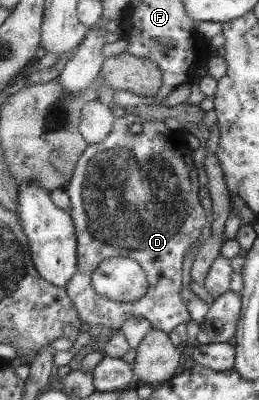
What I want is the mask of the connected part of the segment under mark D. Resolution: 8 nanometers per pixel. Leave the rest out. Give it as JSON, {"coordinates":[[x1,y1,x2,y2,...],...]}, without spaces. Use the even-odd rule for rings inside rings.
{"coordinates":[[127,110,124,116,116,119,107,140,89,145,80,157,74,176,65,188,71,202,70,212,79,245,79,270,68,284,67,292,75,301,86,326,102,325,103,328,120,329,128,319,146,318,154,329,170,333,180,323,187,324,193,320,183,299,184,259,190,245,199,241,198,237,202,235,204,227,211,223,211,219,200,203,200,181,192,152,180,131,169,129,162,121,150,121],[138,122,144,125,141,134,131,130],[114,257,135,259,147,272,150,287,143,298,127,304,100,296,96,291,93,286,94,272,104,260]]}

